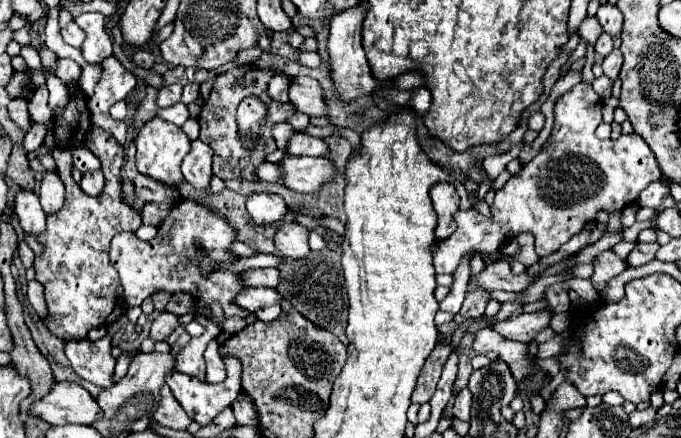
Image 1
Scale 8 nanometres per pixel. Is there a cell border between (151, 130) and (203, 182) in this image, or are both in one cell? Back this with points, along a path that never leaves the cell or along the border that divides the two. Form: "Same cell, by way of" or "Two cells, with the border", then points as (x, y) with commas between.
Two cells, with the border (184, 179), (183, 173), (181, 172), (181, 164), (183, 158), (189, 153), (192, 142)

